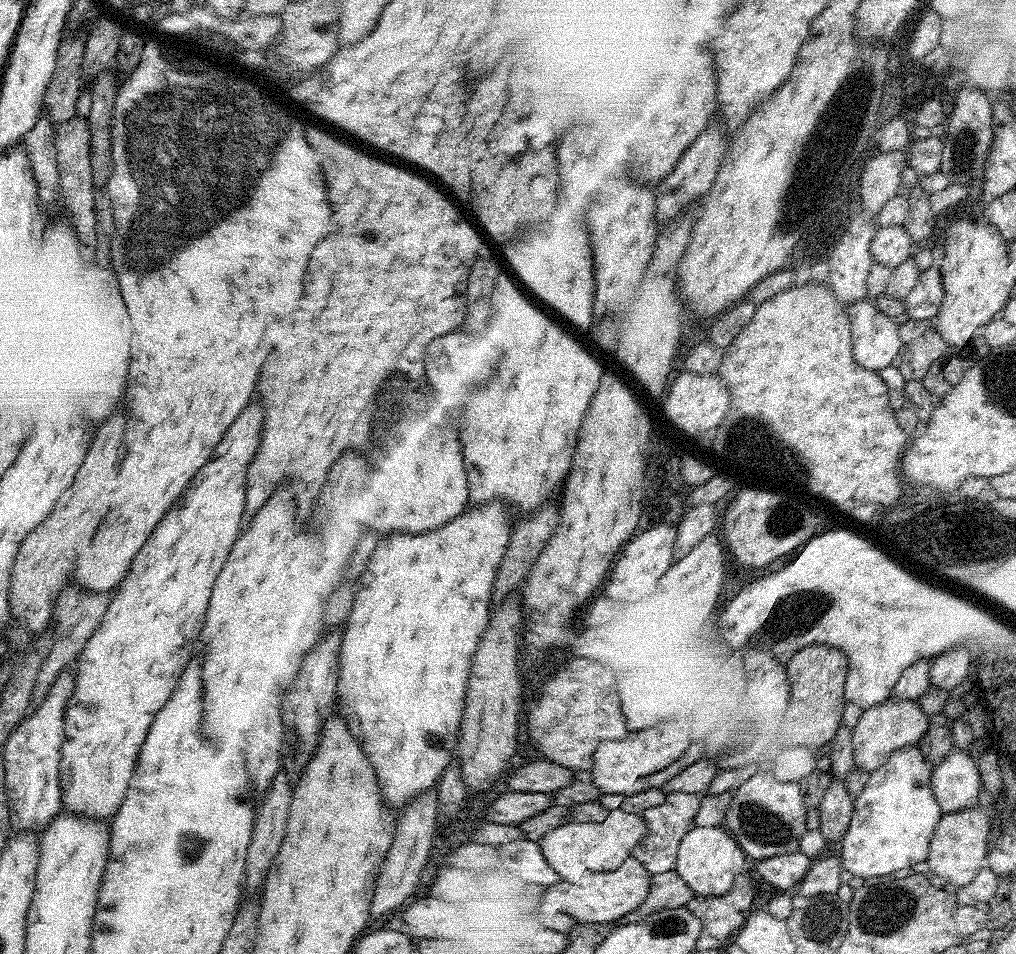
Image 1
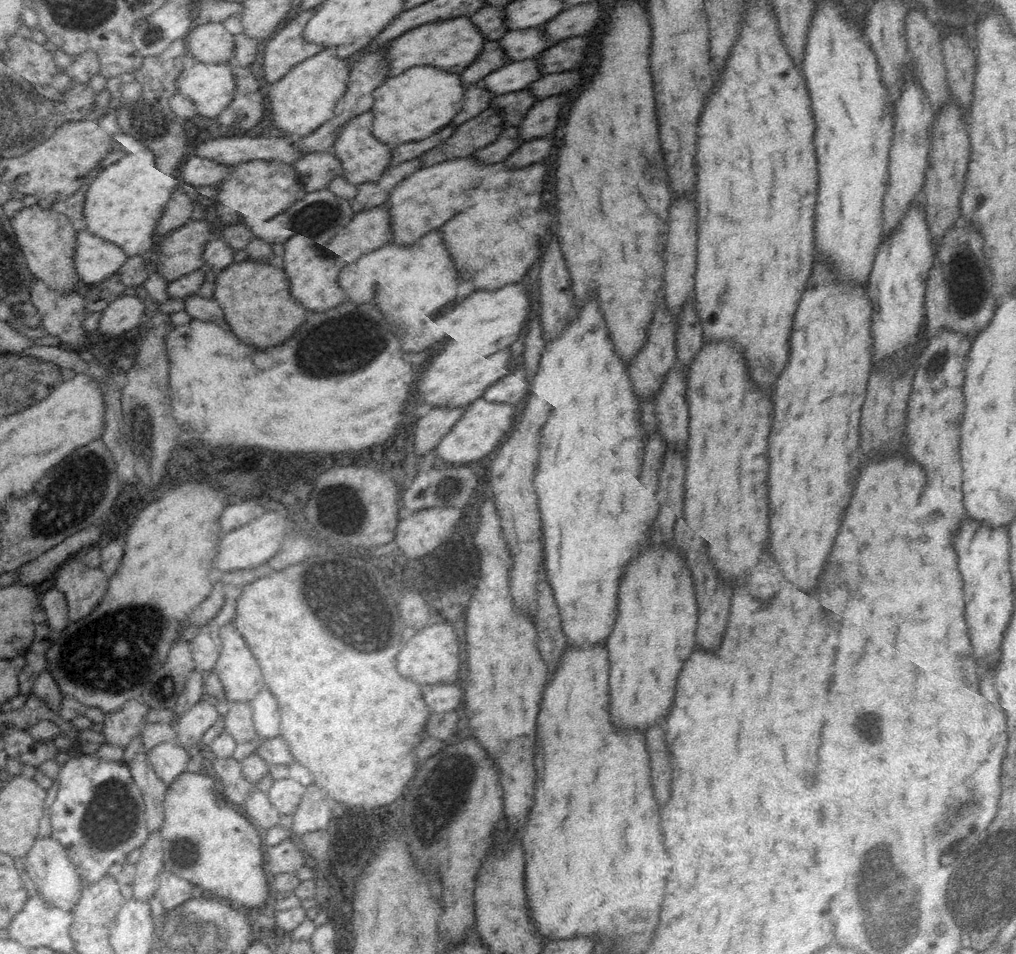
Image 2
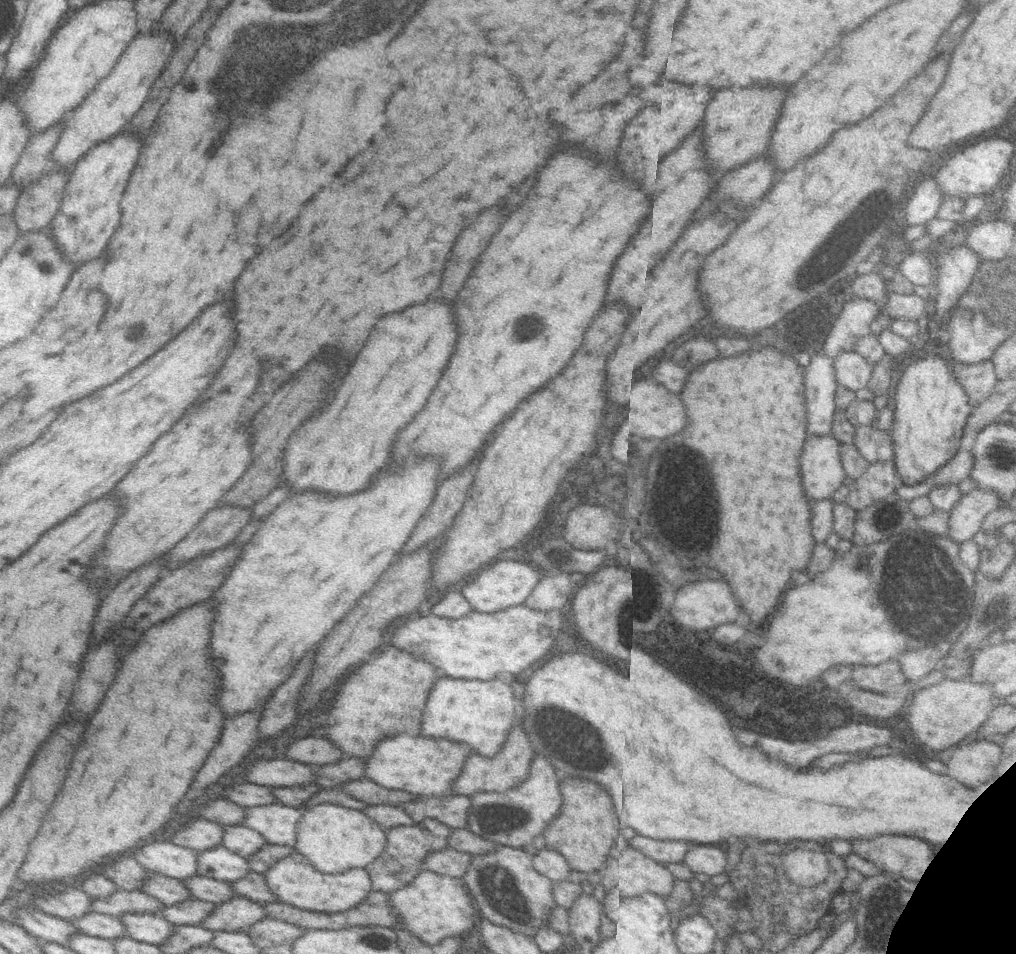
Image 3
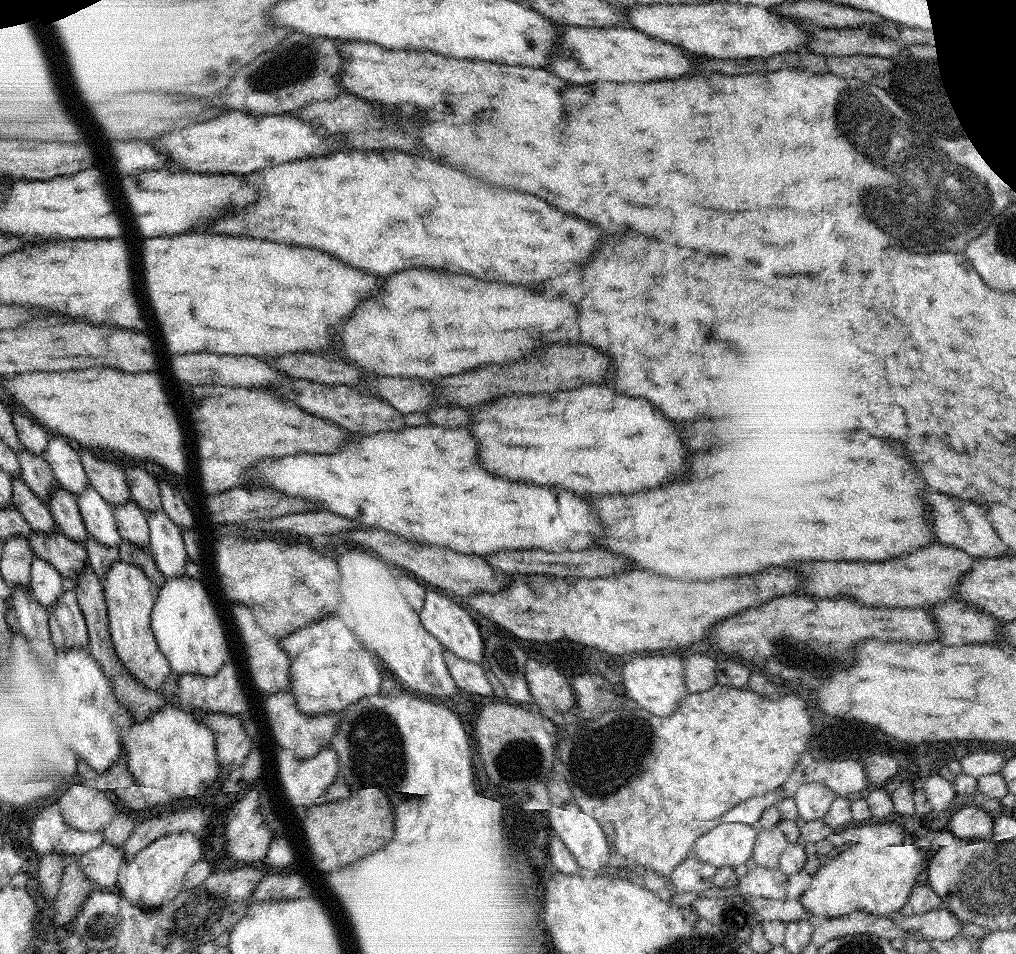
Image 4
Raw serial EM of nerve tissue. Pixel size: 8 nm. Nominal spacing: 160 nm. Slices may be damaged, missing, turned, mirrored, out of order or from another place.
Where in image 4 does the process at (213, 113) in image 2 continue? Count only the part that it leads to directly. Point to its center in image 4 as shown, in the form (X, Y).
(152, 878)

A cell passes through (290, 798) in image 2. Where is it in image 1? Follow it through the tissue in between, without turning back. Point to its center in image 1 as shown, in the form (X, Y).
(892, 246)

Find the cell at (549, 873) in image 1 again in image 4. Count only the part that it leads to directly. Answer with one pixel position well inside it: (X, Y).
(166, 545)

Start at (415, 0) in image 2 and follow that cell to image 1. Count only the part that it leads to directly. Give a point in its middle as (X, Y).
(580, 953)

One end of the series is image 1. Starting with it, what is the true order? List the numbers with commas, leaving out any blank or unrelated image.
1, 3, 4, 2

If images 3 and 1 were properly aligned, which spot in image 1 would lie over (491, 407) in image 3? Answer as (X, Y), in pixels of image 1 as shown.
(566, 373)

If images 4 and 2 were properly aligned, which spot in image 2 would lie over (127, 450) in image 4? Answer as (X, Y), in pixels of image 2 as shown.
(571, 50)

